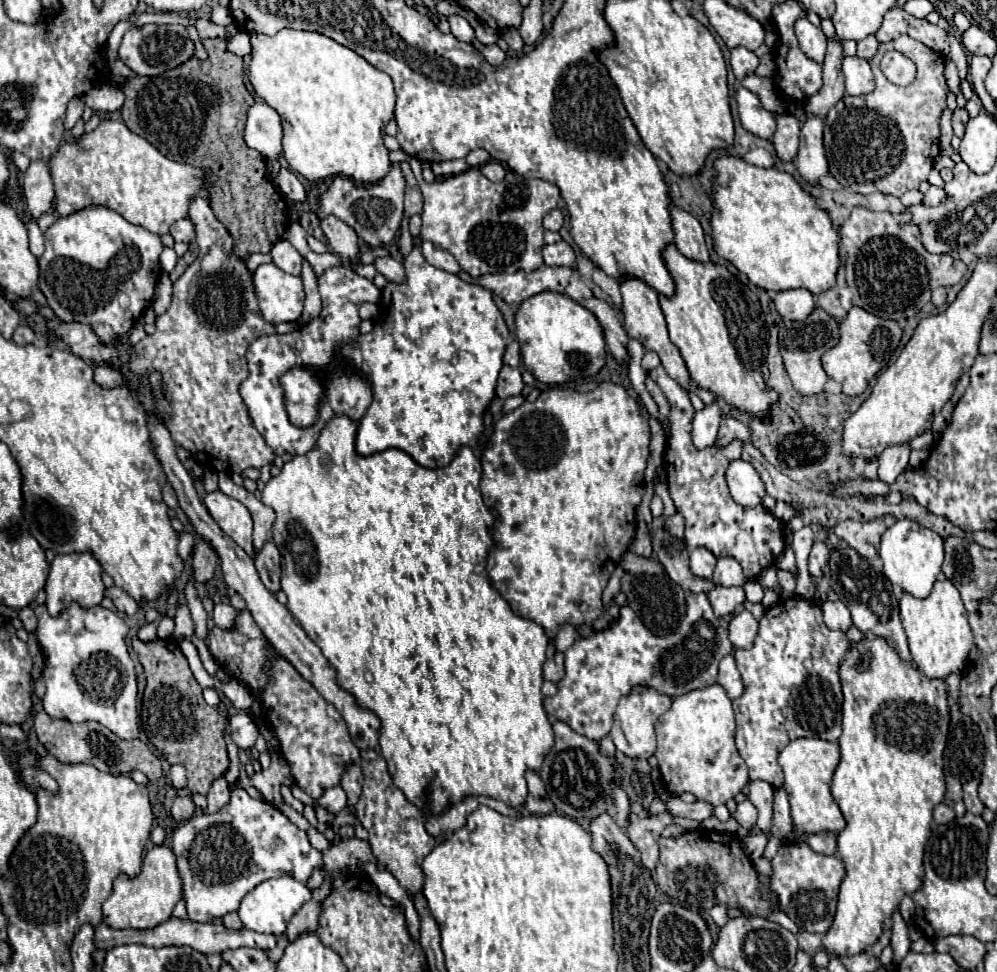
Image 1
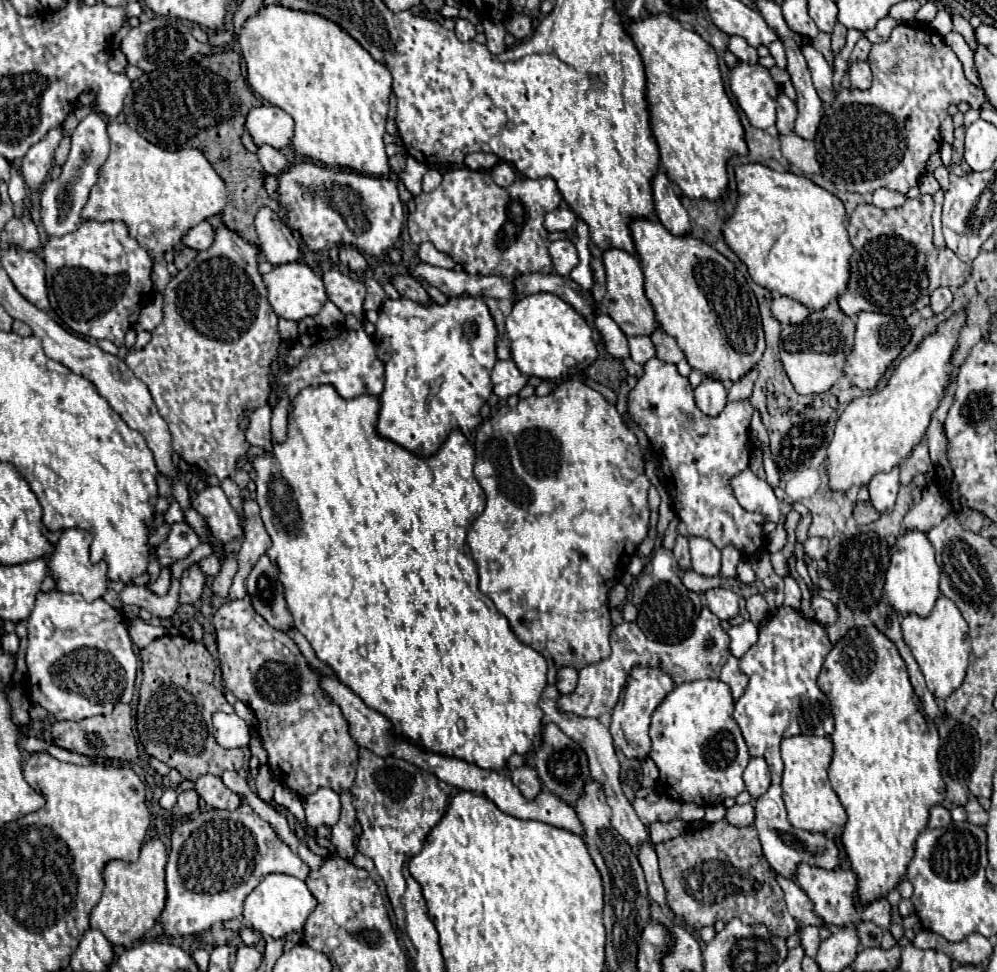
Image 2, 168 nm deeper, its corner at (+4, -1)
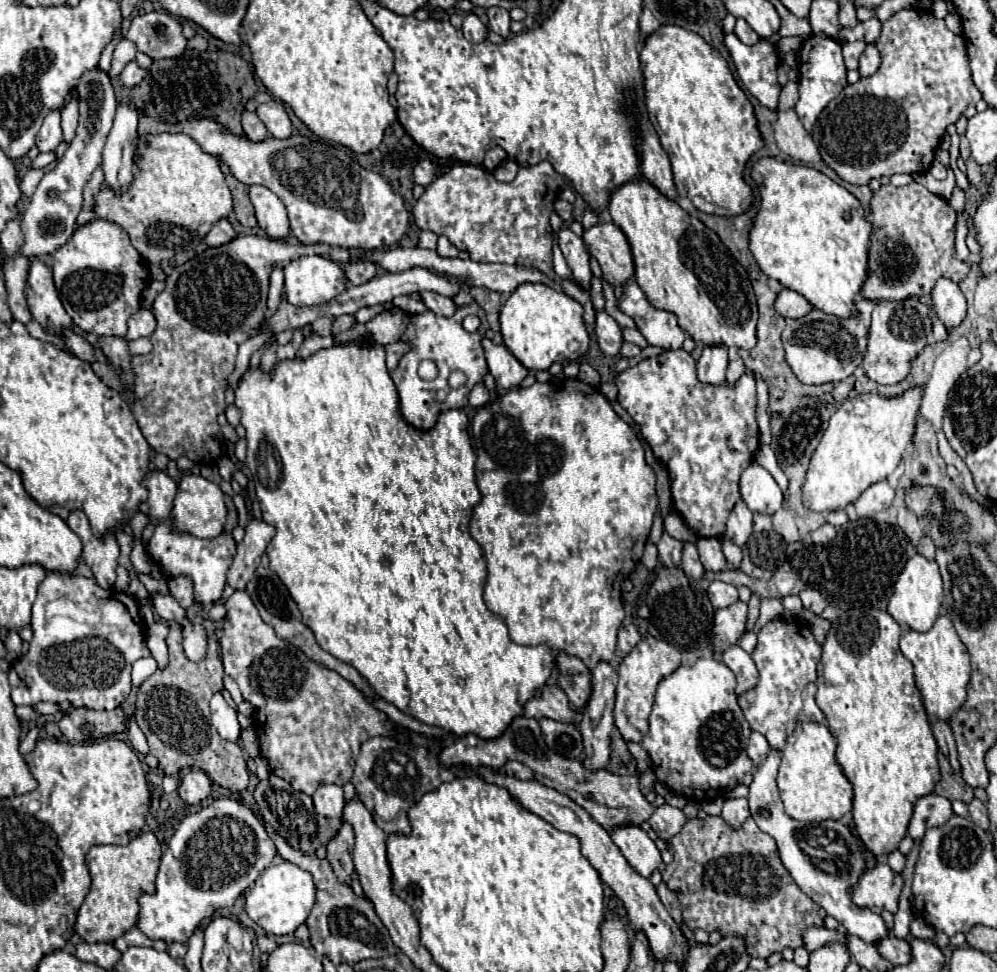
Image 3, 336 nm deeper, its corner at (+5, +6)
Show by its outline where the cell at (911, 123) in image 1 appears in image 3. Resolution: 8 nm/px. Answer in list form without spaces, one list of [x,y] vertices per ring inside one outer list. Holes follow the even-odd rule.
[[[913,8],[897,12],[883,22],[875,46],[881,52],[879,70],[869,78],[859,78],[859,82],[847,84],[819,114],[813,132],[825,166],[835,170],[837,176],[849,184],[869,184],[869,180],[879,180],[881,176],[891,178],[893,174],[917,174],[927,170],[945,128],[957,122],[969,104],[981,100],[981,92],[977,90],[967,66],[967,46],[963,38],[947,30],[945,22],[937,20],[931,10]]]

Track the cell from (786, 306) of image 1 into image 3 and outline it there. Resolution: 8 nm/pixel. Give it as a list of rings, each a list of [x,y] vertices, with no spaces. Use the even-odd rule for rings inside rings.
[[[781,290],[775,300],[775,310],[783,318],[801,318],[813,310],[813,306],[795,290]]]

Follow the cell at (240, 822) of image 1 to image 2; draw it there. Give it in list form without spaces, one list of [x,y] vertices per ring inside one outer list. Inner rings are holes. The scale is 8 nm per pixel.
[[[246,801],[236,811],[208,809],[198,813],[196,819],[178,825],[176,831],[172,833],[170,855],[166,865],[166,891],[168,891],[166,907],[158,917],[164,937],[172,939],[172,937],[196,935],[218,923],[240,917],[244,899],[268,873],[286,873],[298,879],[306,879],[310,867],[298,855],[294,855],[288,845],[280,841],[280,837],[272,831],[272,827],[264,819],[260,819]]]

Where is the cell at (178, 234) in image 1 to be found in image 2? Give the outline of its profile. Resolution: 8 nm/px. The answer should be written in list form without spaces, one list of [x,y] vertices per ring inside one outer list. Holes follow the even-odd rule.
[[[202,221],[200,225],[196,225],[196,229],[190,229],[184,235],[184,245],[196,251],[206,251],[210,249],[212,243],[214,243],[214,227],[208,221]]]

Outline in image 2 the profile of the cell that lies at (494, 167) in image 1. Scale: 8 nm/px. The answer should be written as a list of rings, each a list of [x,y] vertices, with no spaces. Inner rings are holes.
[[[498,163],[494,169],[490,169],[490,177],[494,179],[494,183],[496,185],[500,185],[500,187],[508,187],[510,183],[514,183],[514,179],[516,179],[516,173],[514,173],[514,169],[508,165],[508,163]]]

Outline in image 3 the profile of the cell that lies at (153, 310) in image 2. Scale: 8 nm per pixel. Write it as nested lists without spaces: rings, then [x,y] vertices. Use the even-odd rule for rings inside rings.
[[[141,308],[137,310],[135,314],[131,314],[131,318],[127,320],[127,326],[129,326],[129,332],[125,336],[125,340],[135,340],[135,338],[141,338],[141,336],[151,336],[153,330],[155,330],[155,316],[149,308]]]

